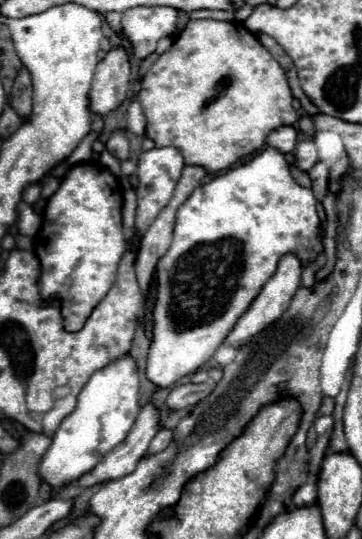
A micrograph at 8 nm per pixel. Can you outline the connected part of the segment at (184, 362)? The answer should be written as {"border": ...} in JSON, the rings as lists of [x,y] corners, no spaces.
{"border":[[[266,147],[264,151],[256,153],[254,159],[250,159],[248,163],[244,165],[238,165],[226,173],[220,173],[216,175],[212,181],[196,187],[192,191],[192,195],[180,205],[178,213],[176,213],[176,223],[174,223],[174,237],[172,237],[172,243],[166,251],[166,255],[158,261],[158,269],[156,269],[156,281],[158,281],[158,297],[156,297],[156,305],[154,305],[154,339],[152,339],[152,345],[150,345],[150,353],[148,353],[148,367],[146,367],[146,377],[150,381],[154,381],[158,387],[170,387],[174,385],[180,377],[188,375],[188,373],[194,373],[198,371],[212,355],[214,351],[222,345],[224,337],[228,335],[228,331],[234,327],[236,319],[248,309],[248,305],[252,303],[252,299],[260,293],[262,285],[274,275],[276,267],[278,267],[278,261],[292,253],[300,259],[302,265],[308,265],[312,263],[320,253],[324,251],[324,245],[322,245],[322,223],[320,223],[320,217],[318,217],[318,211],[316,211],[316,197],[310,189],[298,185],[290,173],[290,165],[284,157],[284,153],[280,153],[278,149],[274,147]]]}

